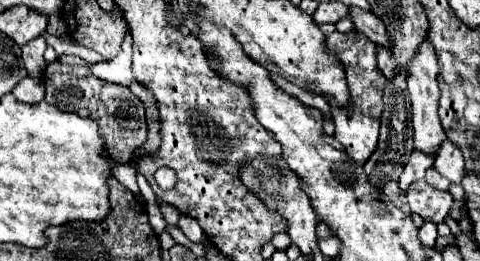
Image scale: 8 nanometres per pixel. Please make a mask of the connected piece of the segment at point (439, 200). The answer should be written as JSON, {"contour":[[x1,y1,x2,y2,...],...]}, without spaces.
{"contour":[[424,180,414,182,406,194,410,210,420,214,426,222,442,222,450,208,452,208,452,196,450,192,440,192,432,186,428,186]]}

